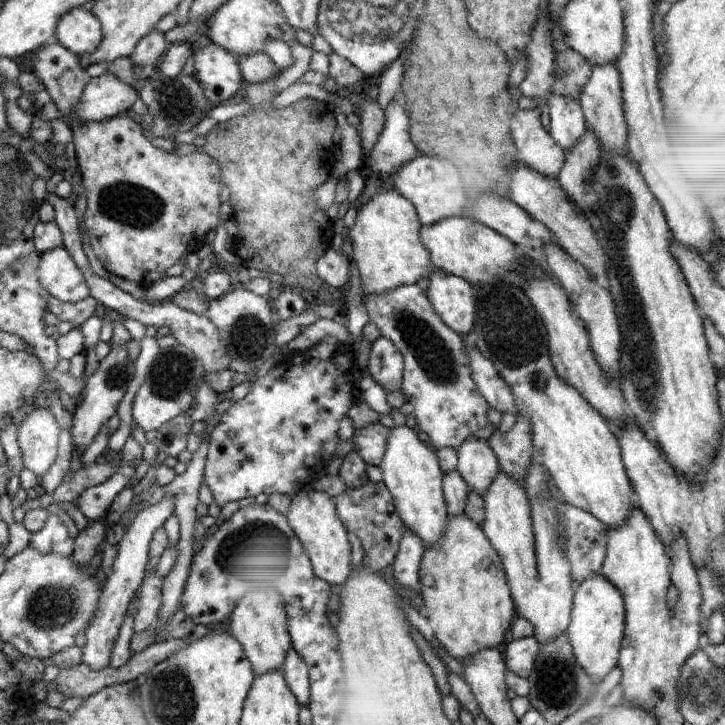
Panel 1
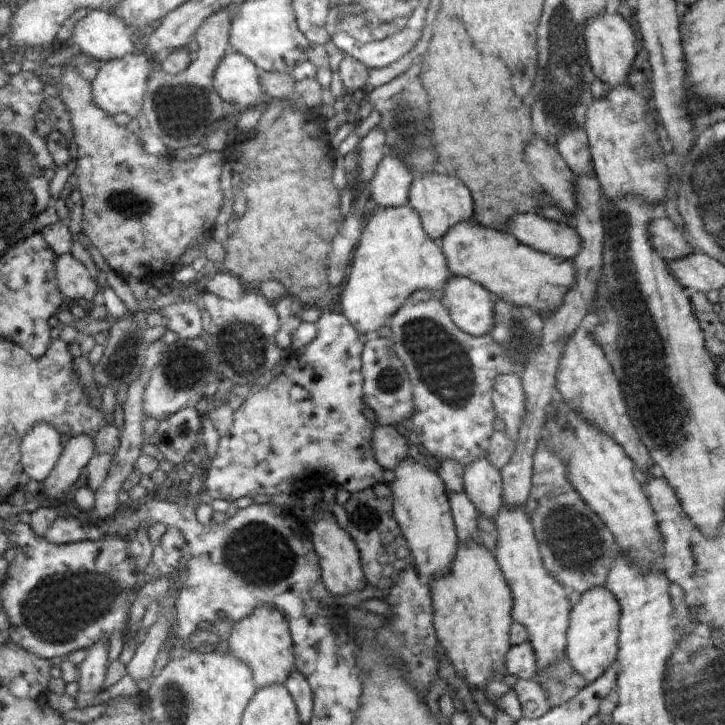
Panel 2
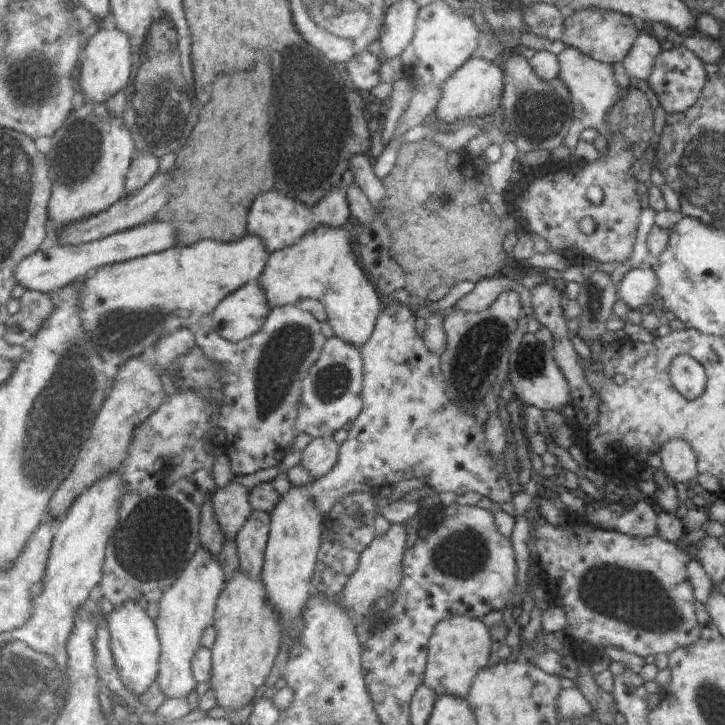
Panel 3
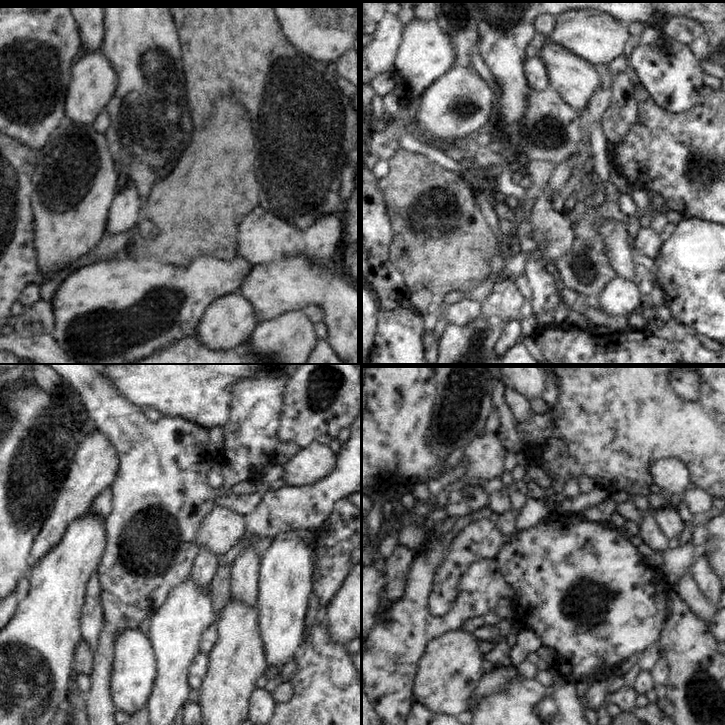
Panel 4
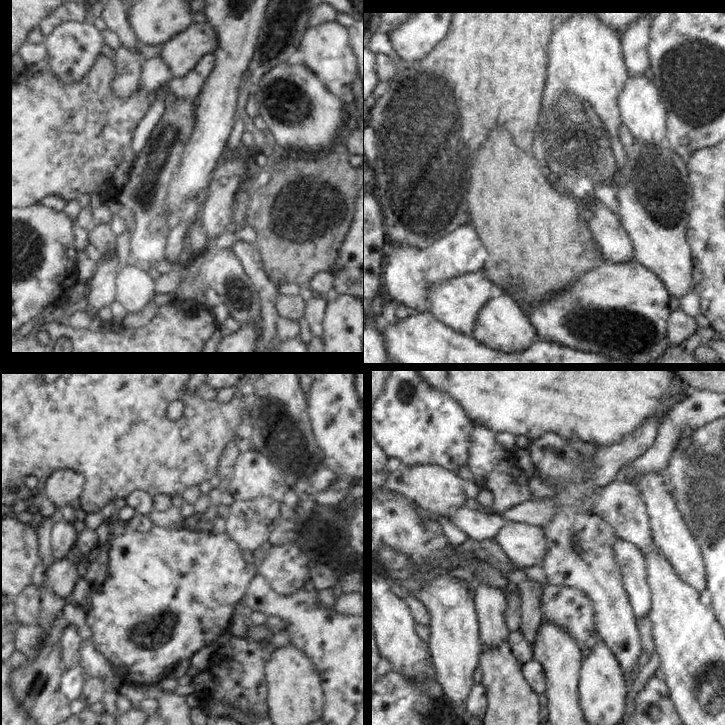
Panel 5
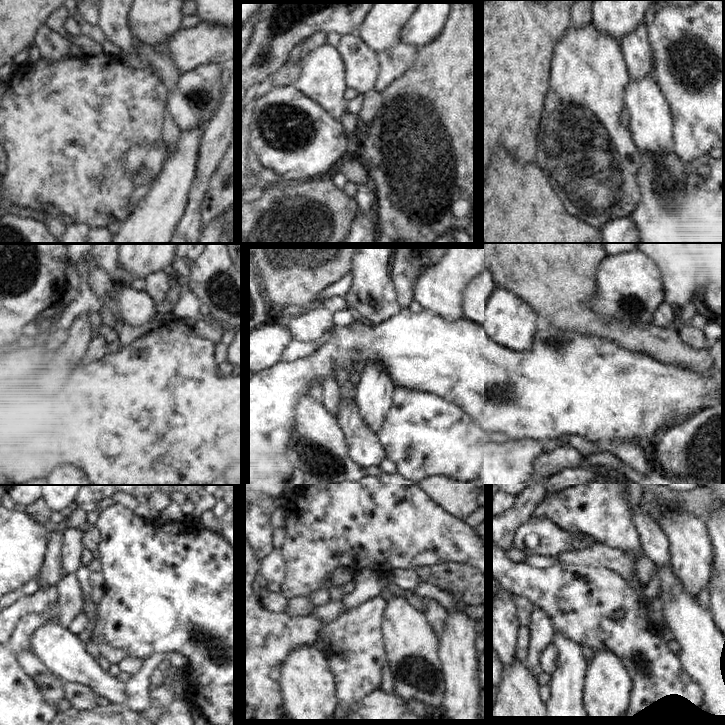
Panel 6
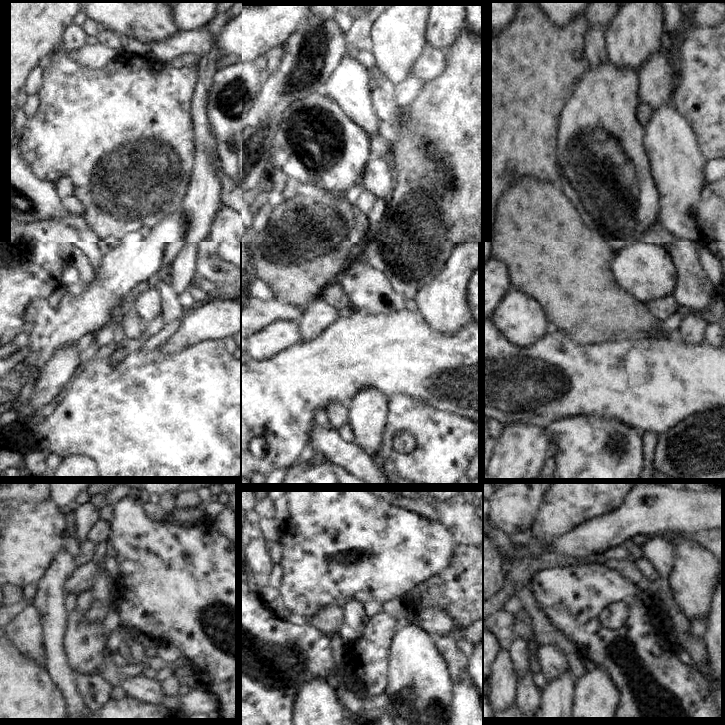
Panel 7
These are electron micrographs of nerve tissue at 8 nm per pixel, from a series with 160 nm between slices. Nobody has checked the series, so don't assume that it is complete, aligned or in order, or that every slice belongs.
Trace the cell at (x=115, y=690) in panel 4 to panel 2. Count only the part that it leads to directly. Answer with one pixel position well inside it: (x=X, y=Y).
(x=593, y=627)

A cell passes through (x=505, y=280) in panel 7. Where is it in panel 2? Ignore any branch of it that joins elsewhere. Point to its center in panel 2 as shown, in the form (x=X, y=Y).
(x=395, y=256)

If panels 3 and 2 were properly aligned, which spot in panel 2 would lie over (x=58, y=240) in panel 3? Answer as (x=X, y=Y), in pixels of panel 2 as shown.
(x=666, y=240)

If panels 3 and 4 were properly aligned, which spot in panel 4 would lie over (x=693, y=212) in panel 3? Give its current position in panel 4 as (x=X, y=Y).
(x=692, y=214)

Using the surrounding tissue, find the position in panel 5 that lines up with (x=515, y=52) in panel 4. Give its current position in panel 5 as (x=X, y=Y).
(x=220, y=39)

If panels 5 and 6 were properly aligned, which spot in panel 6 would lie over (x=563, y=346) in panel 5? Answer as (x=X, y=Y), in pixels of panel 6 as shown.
(x=558, y=336)

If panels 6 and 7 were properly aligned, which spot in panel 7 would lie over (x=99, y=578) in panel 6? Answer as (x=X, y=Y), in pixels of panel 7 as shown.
(x=101, y=567)

